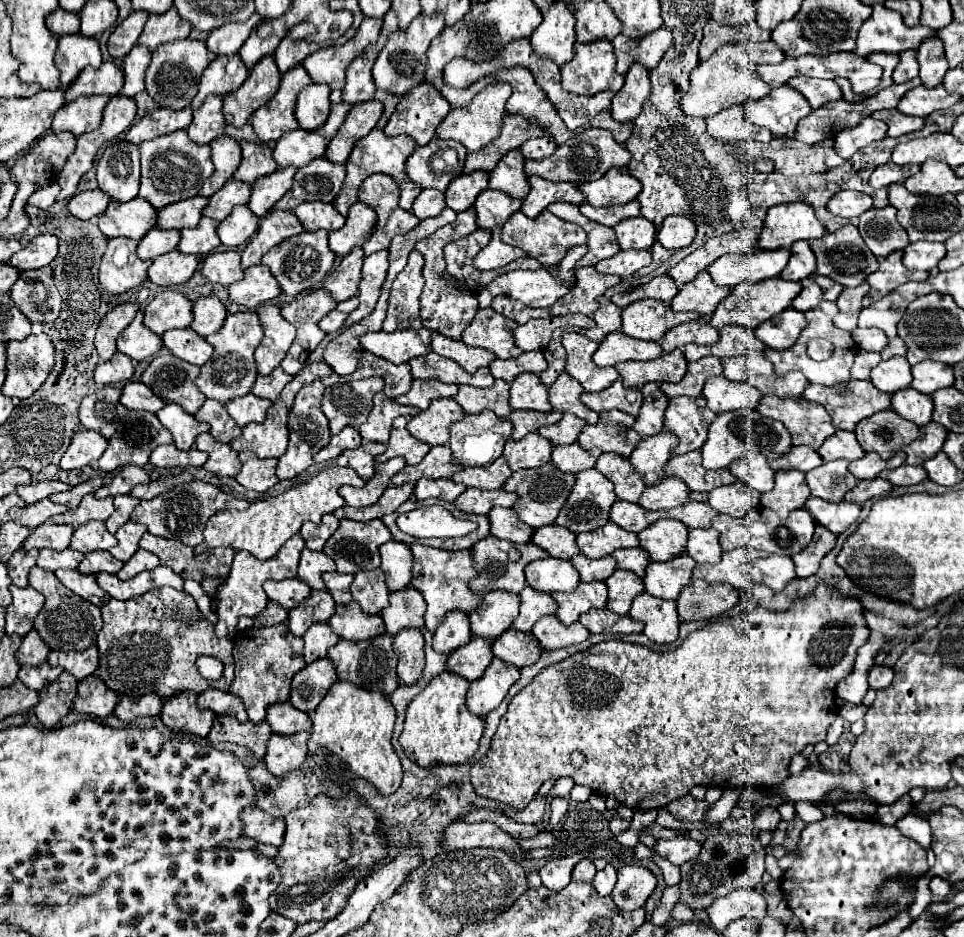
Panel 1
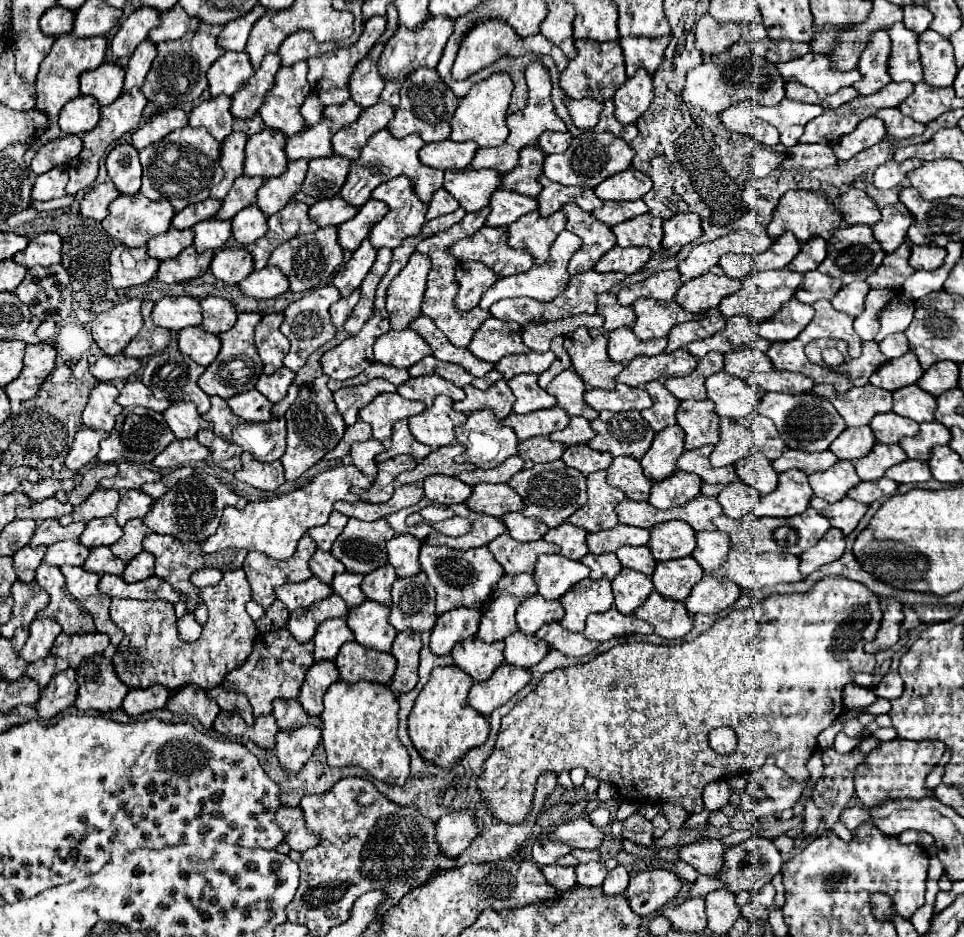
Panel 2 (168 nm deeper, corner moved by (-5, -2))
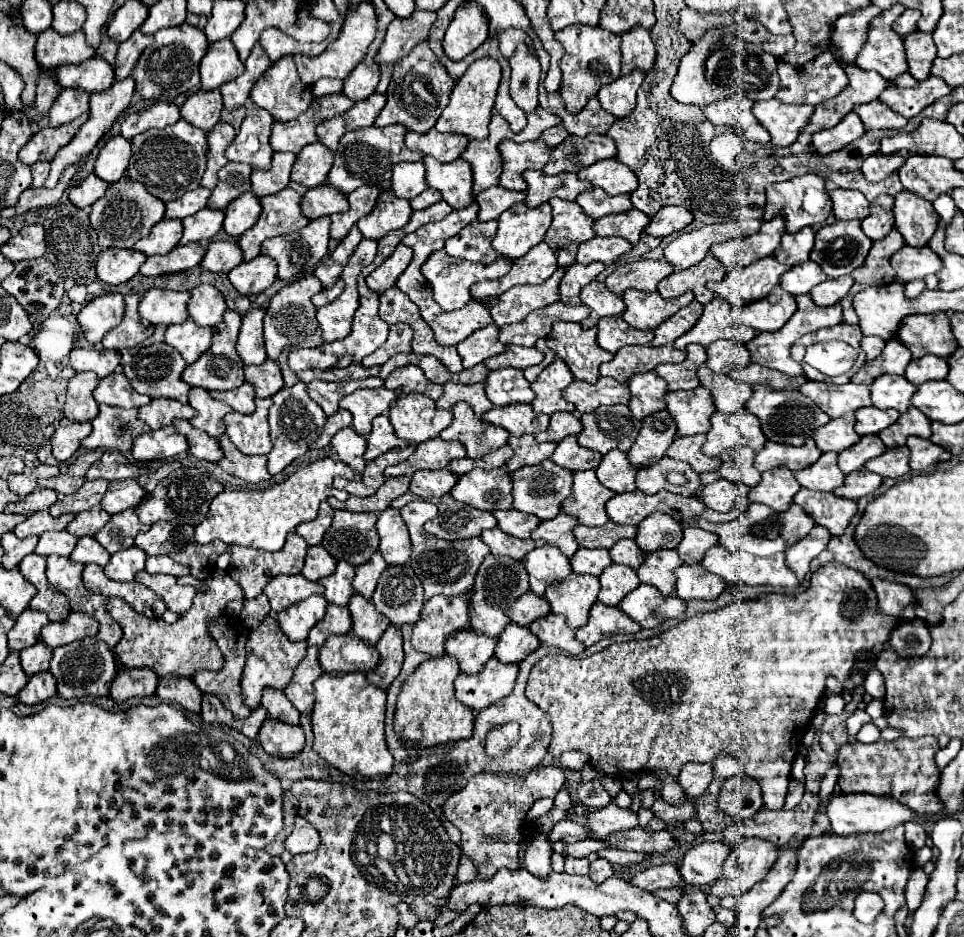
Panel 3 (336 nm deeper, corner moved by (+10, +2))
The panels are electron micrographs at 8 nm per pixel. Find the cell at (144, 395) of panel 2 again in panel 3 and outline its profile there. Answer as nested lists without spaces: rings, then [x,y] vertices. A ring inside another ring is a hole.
[[[114,371],[104,379],[100,379],[98,387],[94,389],[94,399],[96,403],[106,403],[110,407],[122,407],[122,409],[142,407],[150,401],[148,395],[140,395],[130,387],[122,371]]]

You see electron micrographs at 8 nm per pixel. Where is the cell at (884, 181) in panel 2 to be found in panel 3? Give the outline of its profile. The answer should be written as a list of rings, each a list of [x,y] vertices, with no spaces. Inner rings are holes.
[[[906,151],[906,157],[900,155],[900,153],[894,153],[894,155],[882,155],[882,153],[876,153],[876,155],[870,155],[864,165],[862,165],[862,171],[864,171],[864,177],[872,183],[876,181],[884,181],[888,175],[892,175],[898,167],[904,165],[904,161],[908,159],[908,151]]]

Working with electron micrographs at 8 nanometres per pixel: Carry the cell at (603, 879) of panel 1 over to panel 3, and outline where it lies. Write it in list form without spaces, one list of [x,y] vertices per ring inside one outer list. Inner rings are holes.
[[[596,859],[590,863],[590,879],[594,883],[602,883],[612,875],[612,865],[606,859]]]

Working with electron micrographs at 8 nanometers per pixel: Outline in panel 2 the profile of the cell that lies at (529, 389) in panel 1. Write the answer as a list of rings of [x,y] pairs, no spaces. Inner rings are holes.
[[[519,375],[509,381],[513,395],[517,397],[513,411],[515,413],[531,413],[537,409],[555,407],[555,397],[551,397],[545,389],[537,385],[537,375]]]

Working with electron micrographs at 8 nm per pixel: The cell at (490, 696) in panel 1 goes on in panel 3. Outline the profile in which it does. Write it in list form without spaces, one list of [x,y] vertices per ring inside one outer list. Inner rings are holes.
[[[492,657],[478,675],[460,673],[456,677],[456,699],[478,713],[496,699],[506,697],[514,687],[516,677],[518,665],[504,665]]]

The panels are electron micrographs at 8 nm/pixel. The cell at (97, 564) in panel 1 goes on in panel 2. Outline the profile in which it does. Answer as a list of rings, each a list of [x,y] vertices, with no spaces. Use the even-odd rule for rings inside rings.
[[[95,547],[91,549],[87,561],[83,563],[83,569],[89,573],[97,573],[97,575],[121,575],[125,571],[125,563],[119,561],[109,547]]]

